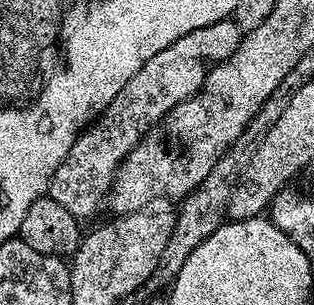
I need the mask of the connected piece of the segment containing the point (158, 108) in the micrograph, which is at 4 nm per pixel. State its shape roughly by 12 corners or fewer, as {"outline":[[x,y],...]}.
{"outline":[[227,18],[152,54],[56,166],[48,195],[96,215],[122,159],[243,35]]}

